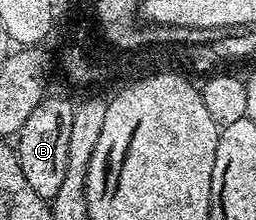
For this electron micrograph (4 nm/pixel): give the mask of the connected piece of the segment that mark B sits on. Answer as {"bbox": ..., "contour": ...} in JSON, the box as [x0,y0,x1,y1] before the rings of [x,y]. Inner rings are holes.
{"bbox":[16,95,73,200],"contour":[[[49,95],[32,110],[16,138],[18,159],[27,177],[28,184],[41,198],[52,200],[64,180],[68,164],[68,141],[71,135],[73,101],[60,96]]]}

